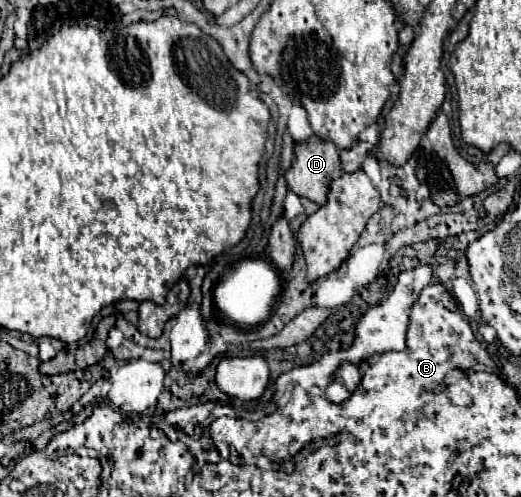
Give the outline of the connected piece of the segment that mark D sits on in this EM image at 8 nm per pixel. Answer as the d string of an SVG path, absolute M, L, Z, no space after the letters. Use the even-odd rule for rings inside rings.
M312 135L306 141L300 141L300 143L294 145L294 155L296 155L296 159L284 175L286 183L288 183L288 189L292 189L300 197L306 197L306 199L310 199L318 205L324 205L330 181L334 181L342 175L338 147L332 141L326 141L326 139L320 139L320 137Z

